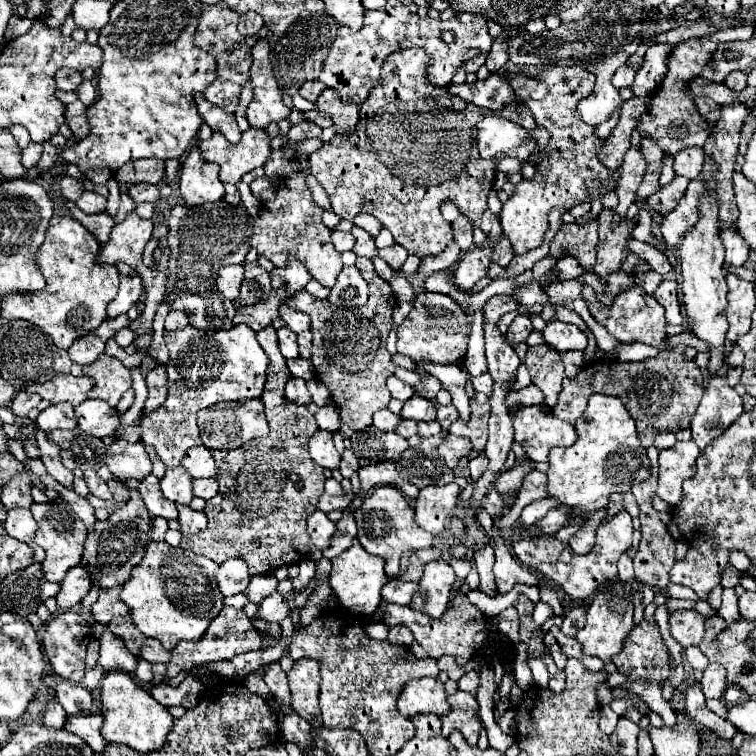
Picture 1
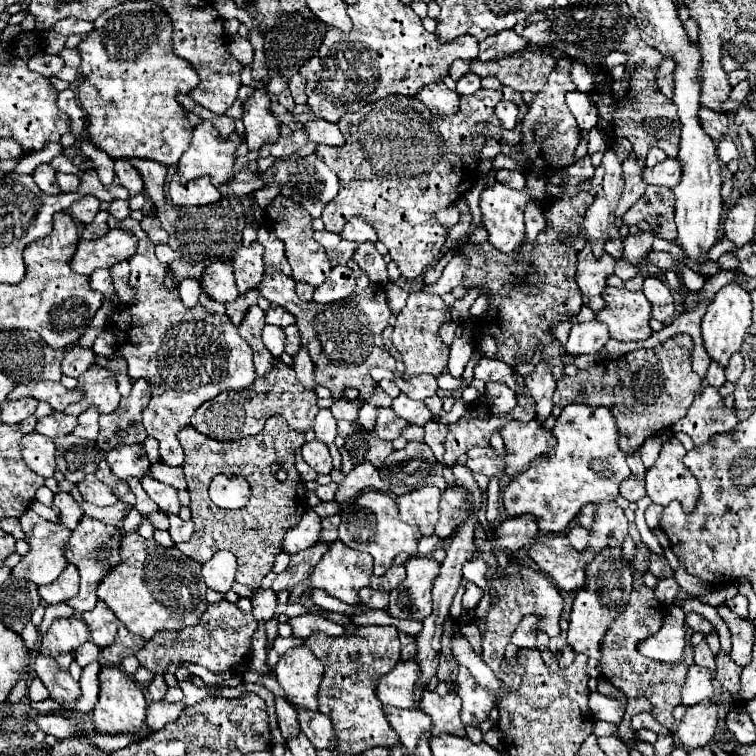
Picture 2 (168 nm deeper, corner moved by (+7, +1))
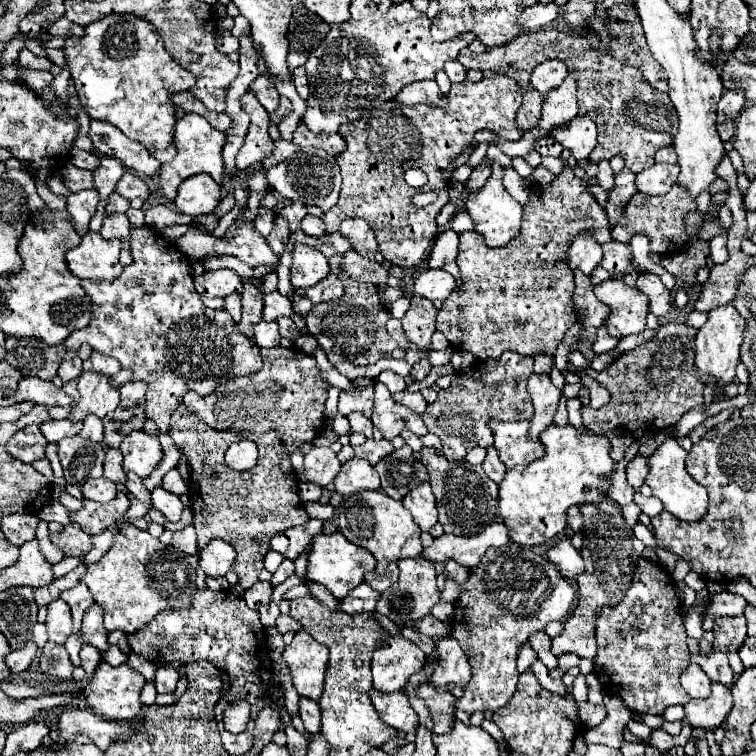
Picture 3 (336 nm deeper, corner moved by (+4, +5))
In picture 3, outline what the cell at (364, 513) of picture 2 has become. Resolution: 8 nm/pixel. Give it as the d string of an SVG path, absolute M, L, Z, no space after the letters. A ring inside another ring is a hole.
M361 491L343 497L343 501L337 507L337 527L351 543L365 547L373 553L377 561L375 573L379 575L385 573L391 561L399 561L403 557L419 557L423 549L419 539L421 529L413 523L411 513L403 507L401 501L393 501L391 497L385 497L385 493L381 491Z

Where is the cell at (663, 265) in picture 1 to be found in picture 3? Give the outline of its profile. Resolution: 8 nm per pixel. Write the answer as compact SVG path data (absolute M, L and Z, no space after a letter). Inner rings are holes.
M565 167L561 175L557 175L547 185L537 185L529 189L529 199L523 205L523 223L521 233L511 239L505 247L491 249L481 241L481 235L475 231L461 233L461 245L457 255L459 281L461 285L453 289L453 293L443 301L443 307L437 311L437 331L441 331L449 343L457 351L469 351L477 359L481 357L501 357L505 351L515 351L519 355L535 357L537 353L555 355L557 345L563 341L565 333L571 325L577 323L573 317L573 271L565 261L565 253L569 245L577 237L577 233L591 233L597 241L611 241L609 237L609 221L605 209L595 201L595 197L587 191L587 179L575 177L571 167ZM495 273L503 273L495 281ZM561 273L561 275L551 275ZM497 337L497 339L495 339ZM561 337L561 339L559 339Z

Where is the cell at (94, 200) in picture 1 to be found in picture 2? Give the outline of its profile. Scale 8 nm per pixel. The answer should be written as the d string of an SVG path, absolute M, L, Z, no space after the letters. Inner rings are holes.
M84 195L78 201L74 201L74 205L70 205L72 217L80 223L90 223L96 217L98 209L100 209L100 201L94 195Z

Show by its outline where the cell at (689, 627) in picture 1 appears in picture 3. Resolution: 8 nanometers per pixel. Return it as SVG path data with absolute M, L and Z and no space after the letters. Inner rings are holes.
M719 617L713 627L713 649L717 651L737 651L747 637L747 619L739 617ZM727 643L727 645L725 645Z

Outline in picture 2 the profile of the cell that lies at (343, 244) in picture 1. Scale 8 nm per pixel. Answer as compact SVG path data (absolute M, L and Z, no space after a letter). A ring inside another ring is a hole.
M316 231L314 233L314 239L324 247L324 249L332 249L340 243L340 235L336 233L330 233L330 231Z

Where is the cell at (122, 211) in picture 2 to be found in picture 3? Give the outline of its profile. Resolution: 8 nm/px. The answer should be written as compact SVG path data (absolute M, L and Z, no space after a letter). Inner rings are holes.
M111 193L109 195L109 201L107 201L107 207L105 207L105 213L111 215L111 213L125 213L129 209L129 201L117 193Z

